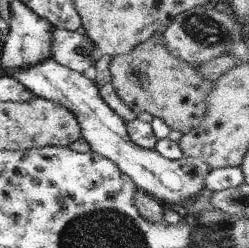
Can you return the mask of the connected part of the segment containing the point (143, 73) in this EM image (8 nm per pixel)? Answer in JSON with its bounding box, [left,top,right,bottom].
[109,33,213,133]

